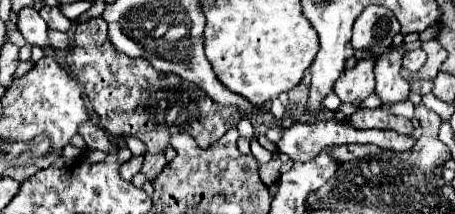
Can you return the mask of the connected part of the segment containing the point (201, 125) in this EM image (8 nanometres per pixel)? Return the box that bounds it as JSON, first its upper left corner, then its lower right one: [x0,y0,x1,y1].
[66,17,242,181]

